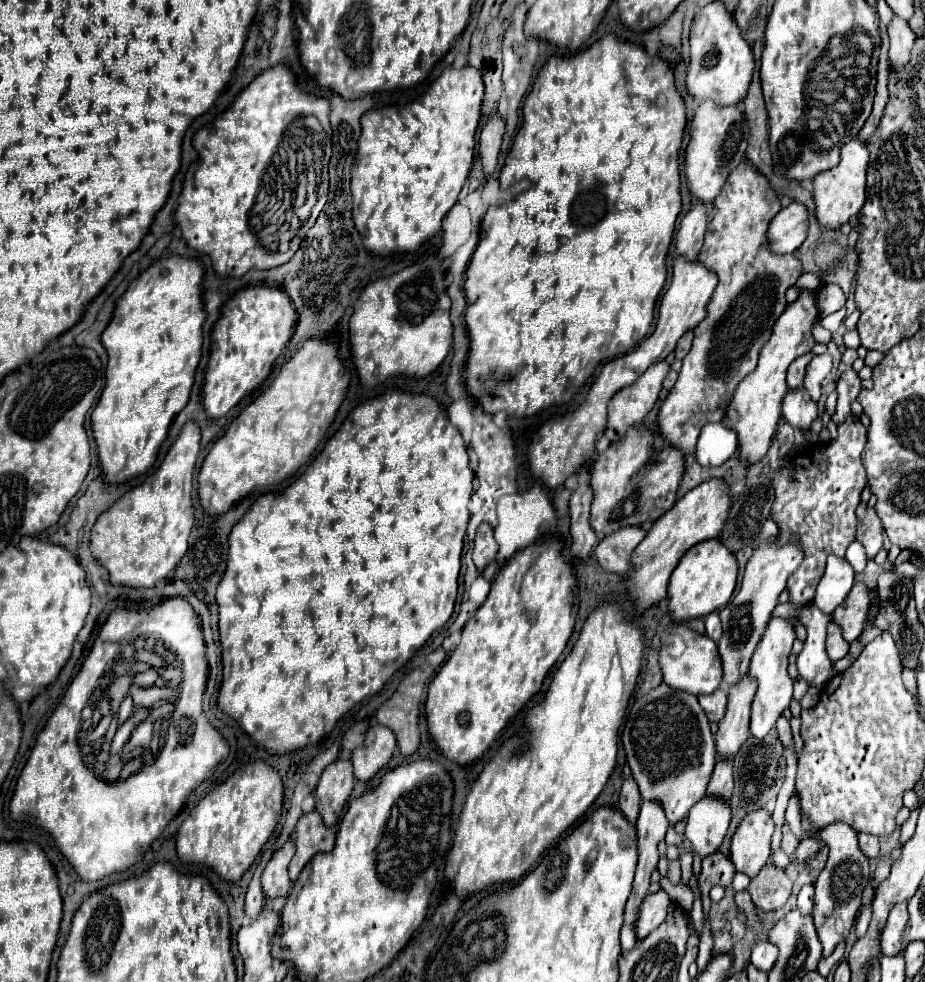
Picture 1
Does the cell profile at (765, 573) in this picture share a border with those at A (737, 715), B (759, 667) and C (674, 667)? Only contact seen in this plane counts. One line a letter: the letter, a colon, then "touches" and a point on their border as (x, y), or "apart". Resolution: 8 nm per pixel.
A: touches (738, 682)
B: touches (756, 645)
C: touches (720, 663)

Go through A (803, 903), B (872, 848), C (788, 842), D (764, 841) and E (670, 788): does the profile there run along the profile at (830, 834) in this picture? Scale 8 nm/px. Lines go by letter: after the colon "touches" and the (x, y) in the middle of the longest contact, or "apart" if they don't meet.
A: touches (813, 899)
B: touches (860, 848)
C: apart
D: apart
E: apart

